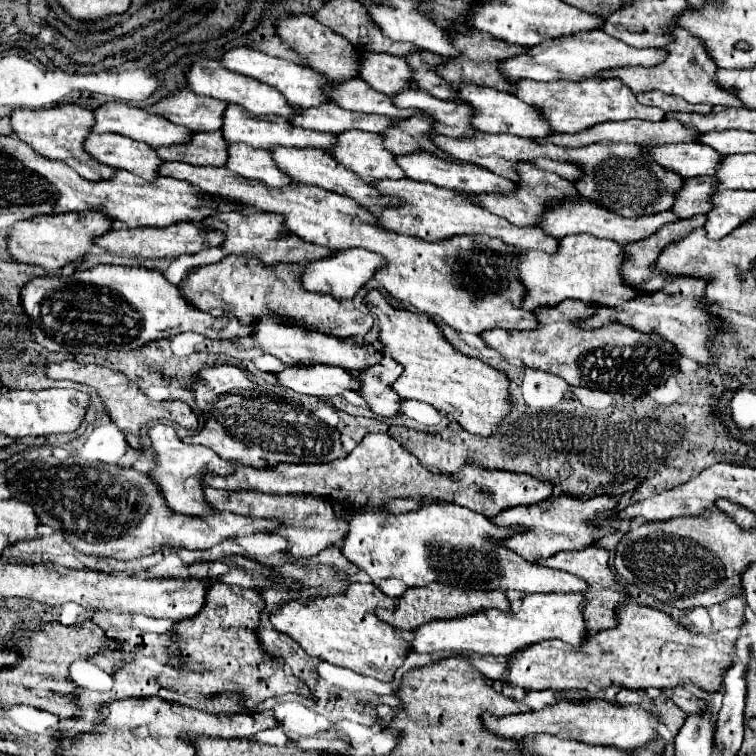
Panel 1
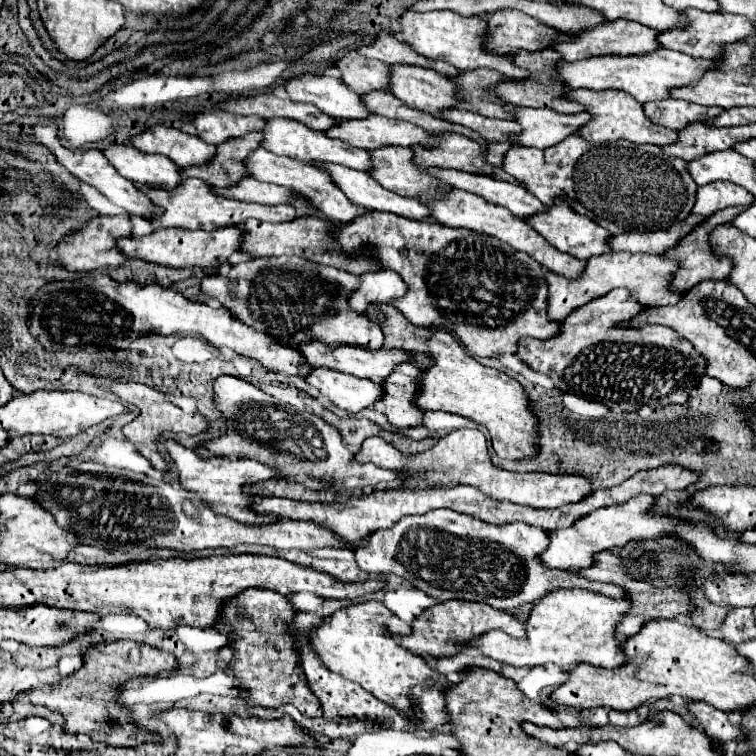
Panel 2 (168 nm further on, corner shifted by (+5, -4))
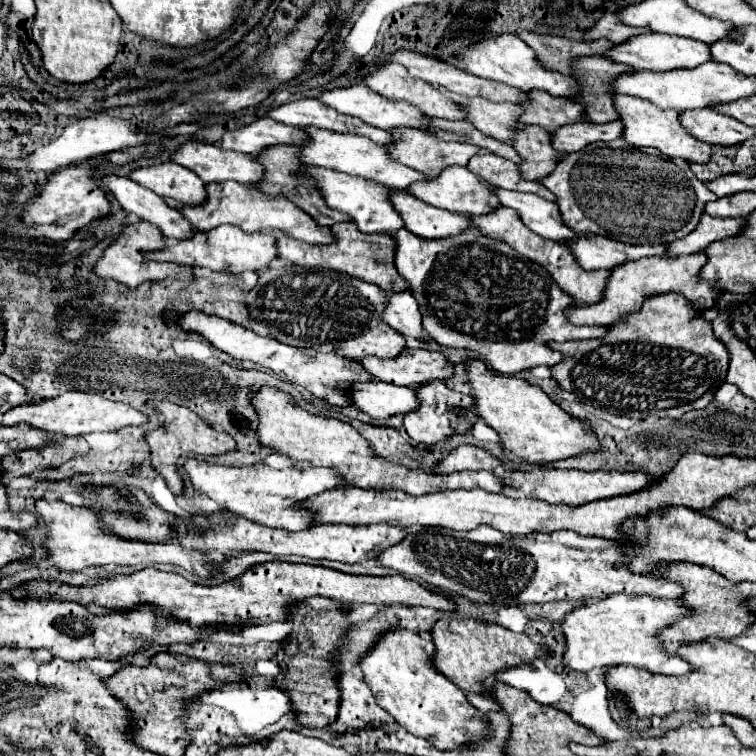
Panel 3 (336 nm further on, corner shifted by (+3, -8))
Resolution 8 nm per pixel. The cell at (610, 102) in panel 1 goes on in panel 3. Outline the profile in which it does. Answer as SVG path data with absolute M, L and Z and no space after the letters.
M612 94L612 102L620 116L620 122L624 124L622 138L628 144L632 144L636 148L652 146L670 158L684 158L688 162L708 162L710 160L712 146L692 138L686 130L682 130L678 118L676 118L676 114L678 114L676 110L660 110L660 108L652 106L648 100L642 100L636 96L624 96L624 94Z

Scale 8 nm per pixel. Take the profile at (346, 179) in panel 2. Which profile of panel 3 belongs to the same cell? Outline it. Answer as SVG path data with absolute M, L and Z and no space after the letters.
M392 190L390 204L404 220L404 228L420 238L444 238L460 234L470 226L468 218L456 212L448 212L406 194L406 190Z

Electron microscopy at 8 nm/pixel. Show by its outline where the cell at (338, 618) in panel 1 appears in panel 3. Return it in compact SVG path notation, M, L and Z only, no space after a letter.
M392 626L378 636L358 664L376 702L410 734L426 738L438 750L452 750L476 742L478 736L486 732L486 716L468 704L464 692L456 684L432 668L432 654L432 640L424 640L420 634L406 628Z

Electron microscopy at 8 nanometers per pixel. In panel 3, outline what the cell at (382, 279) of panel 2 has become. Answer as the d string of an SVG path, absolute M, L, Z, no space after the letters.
M410 290L386 294L386 304L380 314L380 320L404 336L428 340L422 328L422 314L418 310L418 302Z

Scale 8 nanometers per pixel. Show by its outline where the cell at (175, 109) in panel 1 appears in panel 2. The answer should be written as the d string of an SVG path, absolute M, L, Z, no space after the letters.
M216 110L216 112L194 114L192 124L196 126L198 136L204 142L218 146L218 142L226 142L230 138L238 138L248 132L260 132L262 126L266 126L266 120L258 116L246 118L246 116L236 116L236 114Z

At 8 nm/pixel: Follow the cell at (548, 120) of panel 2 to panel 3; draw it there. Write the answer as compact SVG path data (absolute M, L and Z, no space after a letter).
M572 122L568 126L560 126L552 132L552 146L558 152L576 152L584 146L598 142L598 140L616 140L620 138L620 122L606 122L606 124L592 124L592 122Z

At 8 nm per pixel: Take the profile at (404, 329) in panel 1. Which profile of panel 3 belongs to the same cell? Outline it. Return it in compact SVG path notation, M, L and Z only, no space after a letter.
M476 358L464 360L462 368L468 376L478 418L498 432L502 452L510 462L544 466L598 448L598 440L590 432L588 424L568 416L558 404L548 398L542 388L530 386L526 380L514 376L494 374L484 366L482 360Z

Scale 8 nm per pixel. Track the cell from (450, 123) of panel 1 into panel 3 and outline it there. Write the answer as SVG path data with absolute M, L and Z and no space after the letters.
M520 126L514 130L514 150L520 154L520 176L526 180L544 178L556 164L560 152L550 146L550 132L540 126Z

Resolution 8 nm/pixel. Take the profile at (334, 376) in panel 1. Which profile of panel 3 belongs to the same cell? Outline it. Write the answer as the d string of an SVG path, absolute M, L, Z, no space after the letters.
M370 380L354 382L348 388L348 398L360 412L368 414L370 418L388 418L394 414L404 414L408 410L416 410L418 402L414 392L414 388Z

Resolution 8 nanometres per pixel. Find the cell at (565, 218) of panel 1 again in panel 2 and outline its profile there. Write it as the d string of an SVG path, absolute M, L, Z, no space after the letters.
M690 214L684 222L674 224L670 230L658 230L658 232L632 232L632 234L620 234L610 240L610 248L620 252L644 252L644 254L664 254L670 250L670 246L676 246L698 222L704 222L706 216Z

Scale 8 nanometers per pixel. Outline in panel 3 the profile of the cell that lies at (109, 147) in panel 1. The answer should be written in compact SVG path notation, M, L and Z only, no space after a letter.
M176 162L150 164L130 172L130 180L150 188L158 196L170 196L184 204L202 204L206 198L204 182Z

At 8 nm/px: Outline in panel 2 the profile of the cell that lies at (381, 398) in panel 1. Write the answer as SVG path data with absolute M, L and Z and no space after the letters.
M394 372L384 382L384 396L380 404L384 414L396 428L422 426L422 410L414 402L418 394L418 380L406 374Z

